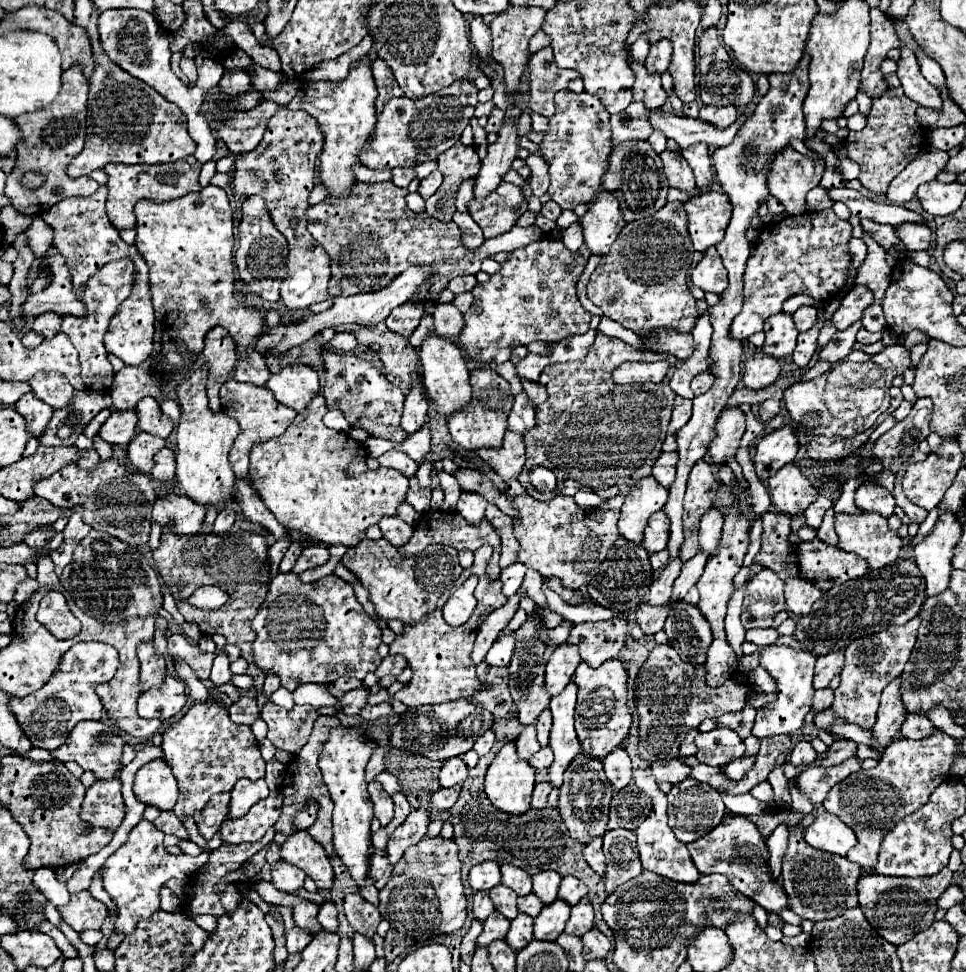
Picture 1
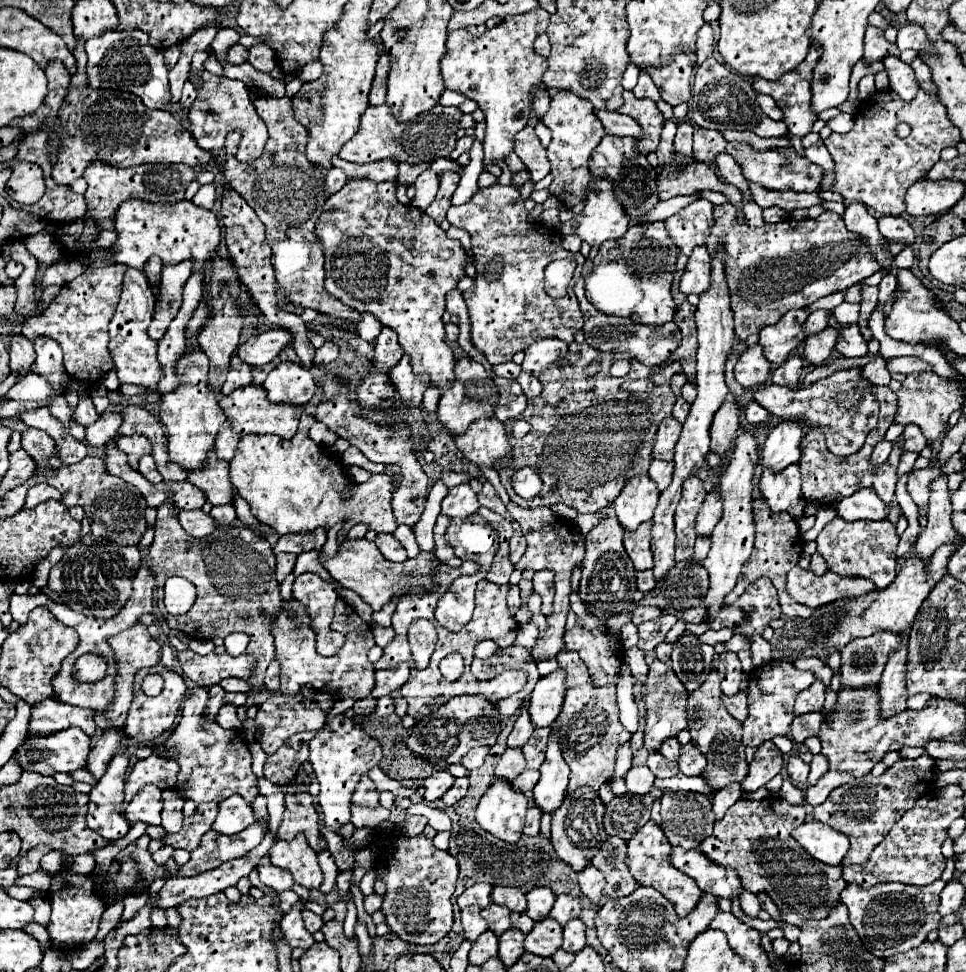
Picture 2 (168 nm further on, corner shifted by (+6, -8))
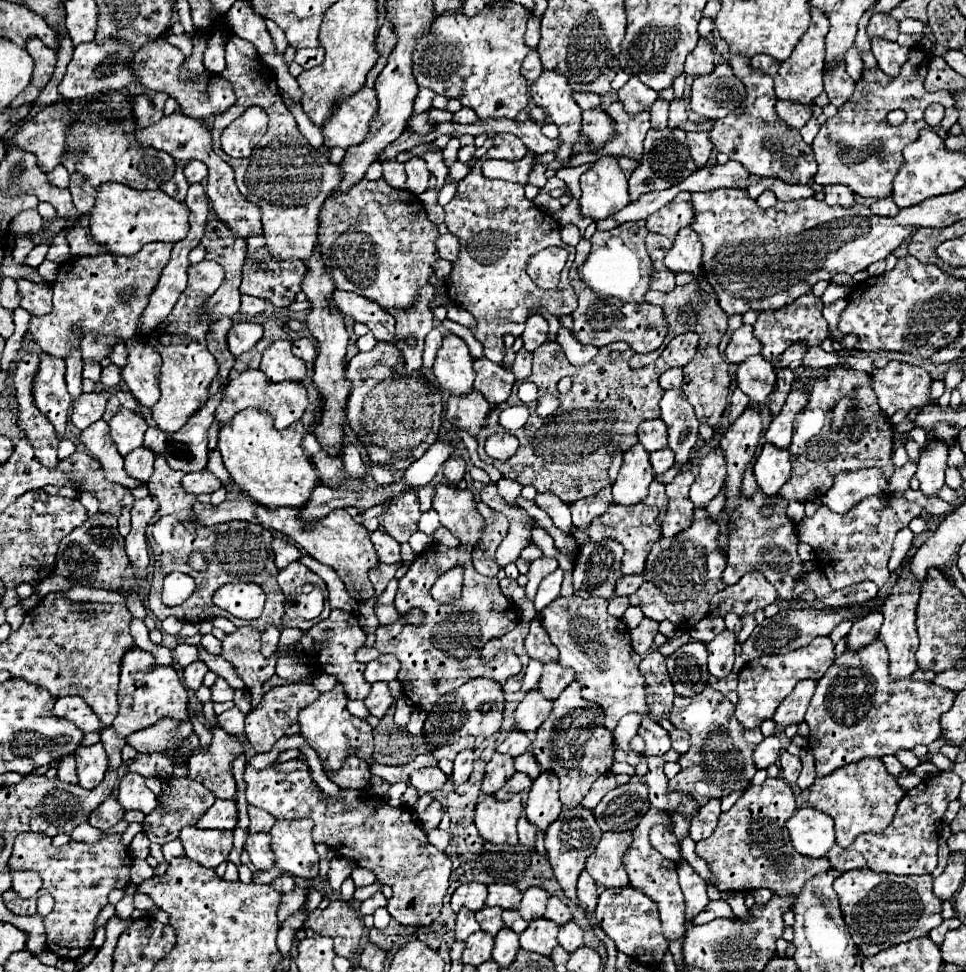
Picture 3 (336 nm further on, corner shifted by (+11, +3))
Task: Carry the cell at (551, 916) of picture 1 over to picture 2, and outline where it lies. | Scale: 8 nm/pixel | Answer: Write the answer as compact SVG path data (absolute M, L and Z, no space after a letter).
M554 918L536 922L532 932L524 940L524 948L530 954L552 956L562 946L562 926Z

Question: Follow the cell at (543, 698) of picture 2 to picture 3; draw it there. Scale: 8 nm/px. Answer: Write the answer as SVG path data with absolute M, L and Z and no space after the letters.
M537 689L529 691L515 711L515 727L523 733L537 731L541 727L541 723L549 717L551 707L553 707L553 703L539 697Z

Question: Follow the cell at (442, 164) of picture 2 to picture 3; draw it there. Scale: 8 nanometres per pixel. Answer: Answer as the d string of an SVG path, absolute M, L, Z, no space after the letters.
M447 181L446 184L443 186L441 191L438 193L438 203L444 207L451 201L451 199L455 196L457 189L457 183L456 182L450 182Z

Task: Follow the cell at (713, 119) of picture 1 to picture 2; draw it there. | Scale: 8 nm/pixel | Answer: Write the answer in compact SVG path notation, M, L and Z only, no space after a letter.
M696 128L694 130L694 156L698 162L708 162L714 160L718 152L724 152L726 140L720 130L706 130L706 128Z

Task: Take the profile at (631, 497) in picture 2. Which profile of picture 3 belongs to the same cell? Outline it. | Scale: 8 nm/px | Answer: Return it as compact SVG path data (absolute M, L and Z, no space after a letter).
M635 443L623 455L621 471L613 483L613 501L619 505L641 503L651 481L653 467L649 463L649 453L641 443Z

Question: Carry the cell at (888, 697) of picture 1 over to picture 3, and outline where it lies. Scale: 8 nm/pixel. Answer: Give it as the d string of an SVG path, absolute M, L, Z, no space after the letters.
M907 555L903 559L901 569L899 569L897 583L893 585L889 597L881 605L881 613L885 617L885 623L881 627L879 637L889 651L889 673L893 679L901 679L901 677L913 675L917 671L915 651L919 645L919 637L917 637L917 627L915 627L915 609L917 609L917 601L919 601L919 587L921 587L921 583L917 581L917 577L913 577L911 559Z

